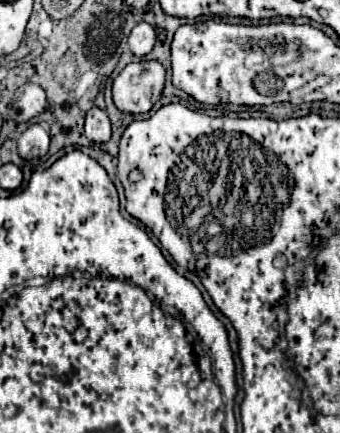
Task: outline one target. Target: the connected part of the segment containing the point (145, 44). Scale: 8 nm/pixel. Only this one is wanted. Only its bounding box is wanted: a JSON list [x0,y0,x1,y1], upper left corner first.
[129,23,155,57]

